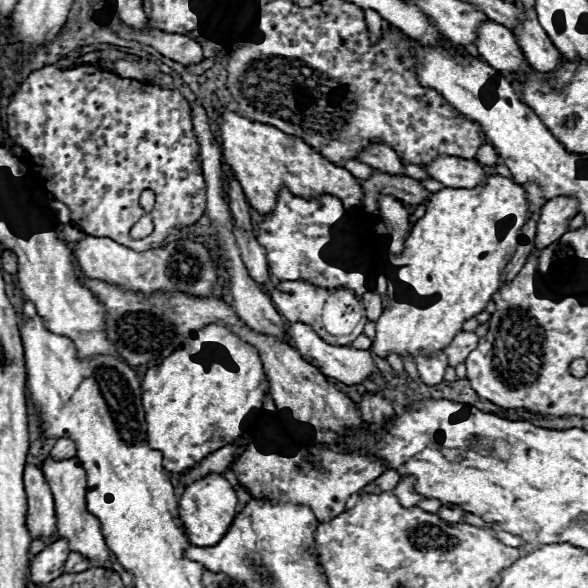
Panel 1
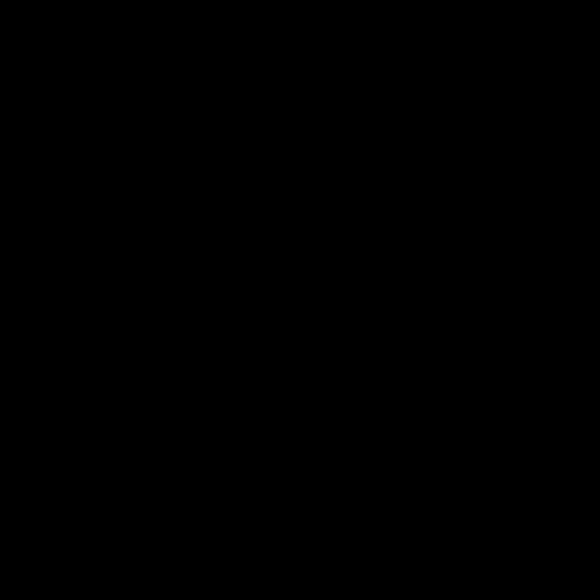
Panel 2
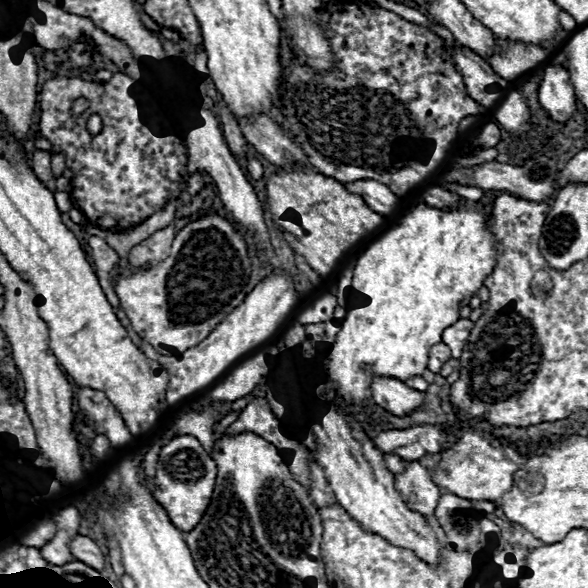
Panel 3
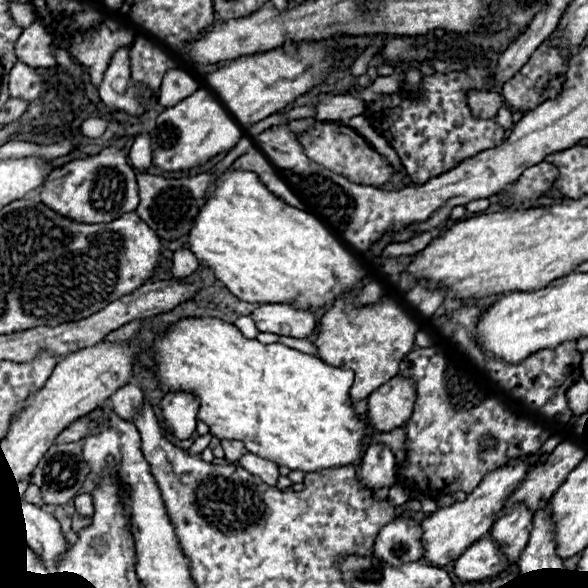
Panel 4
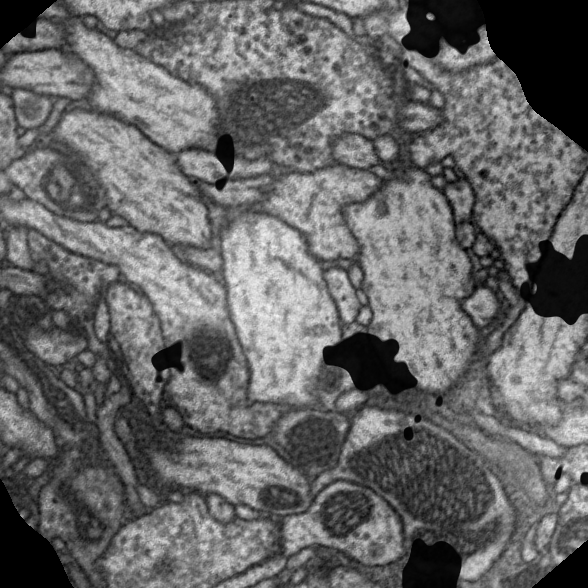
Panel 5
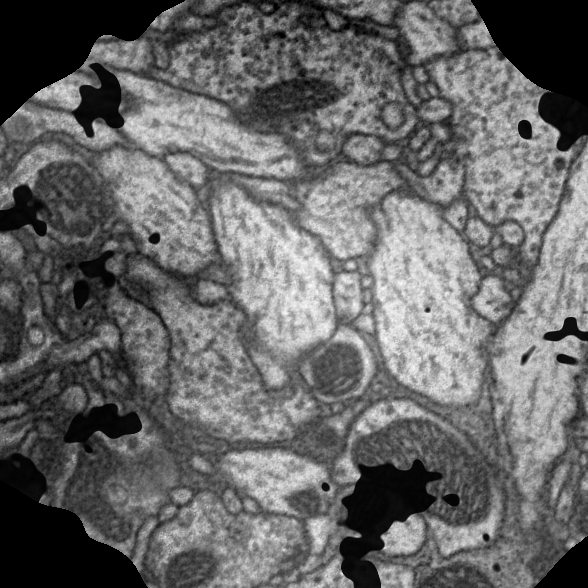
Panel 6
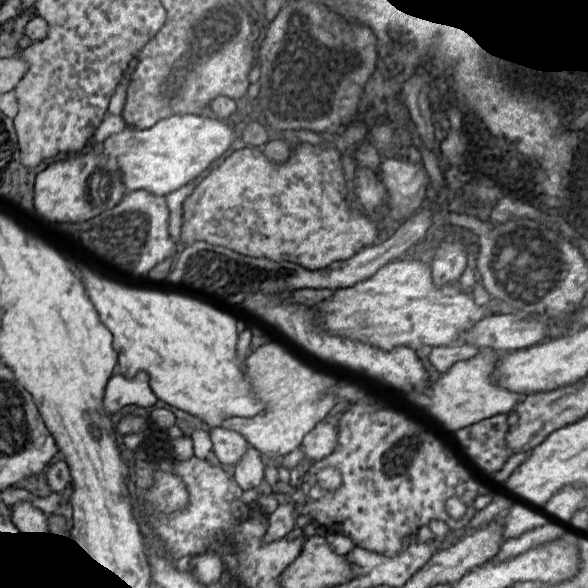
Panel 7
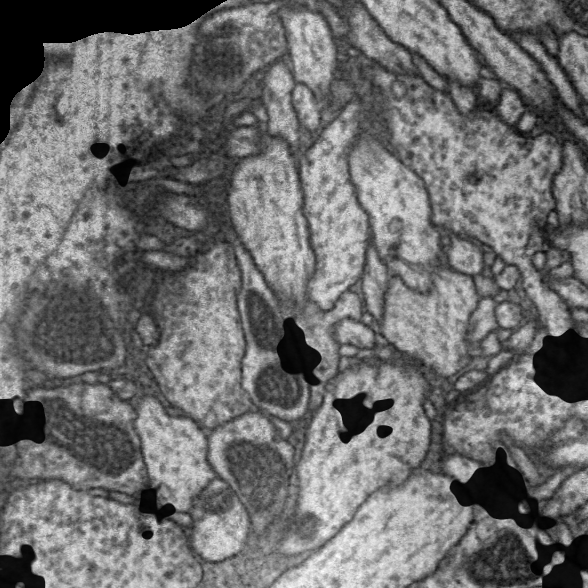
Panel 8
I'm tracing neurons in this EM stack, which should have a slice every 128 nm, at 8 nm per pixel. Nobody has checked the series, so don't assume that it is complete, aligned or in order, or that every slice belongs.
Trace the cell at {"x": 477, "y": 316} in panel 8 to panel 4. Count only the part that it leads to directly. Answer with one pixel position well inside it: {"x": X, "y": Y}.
{"x": 234, "y": 451}

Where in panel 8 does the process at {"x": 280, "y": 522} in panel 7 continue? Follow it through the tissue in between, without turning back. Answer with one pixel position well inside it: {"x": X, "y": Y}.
{"x": 580, "y": 296}

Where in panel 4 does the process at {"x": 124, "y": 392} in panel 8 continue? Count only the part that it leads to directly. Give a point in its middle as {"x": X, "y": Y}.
{"x": 176, "y": 86}

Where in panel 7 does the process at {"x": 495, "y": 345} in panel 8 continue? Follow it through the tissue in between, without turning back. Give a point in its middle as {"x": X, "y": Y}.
{"x": 201, "y": 445}

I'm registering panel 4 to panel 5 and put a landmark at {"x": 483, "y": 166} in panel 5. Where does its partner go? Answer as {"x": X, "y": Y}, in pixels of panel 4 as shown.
{"x": 279, "y": 513}

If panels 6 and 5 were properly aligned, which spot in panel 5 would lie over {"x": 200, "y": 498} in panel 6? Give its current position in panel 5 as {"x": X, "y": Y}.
{"x": 188, "y": 492}

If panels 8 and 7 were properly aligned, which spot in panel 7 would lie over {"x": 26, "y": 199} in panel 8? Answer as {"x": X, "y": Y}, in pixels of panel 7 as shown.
{"x": 433, "y": 58}

